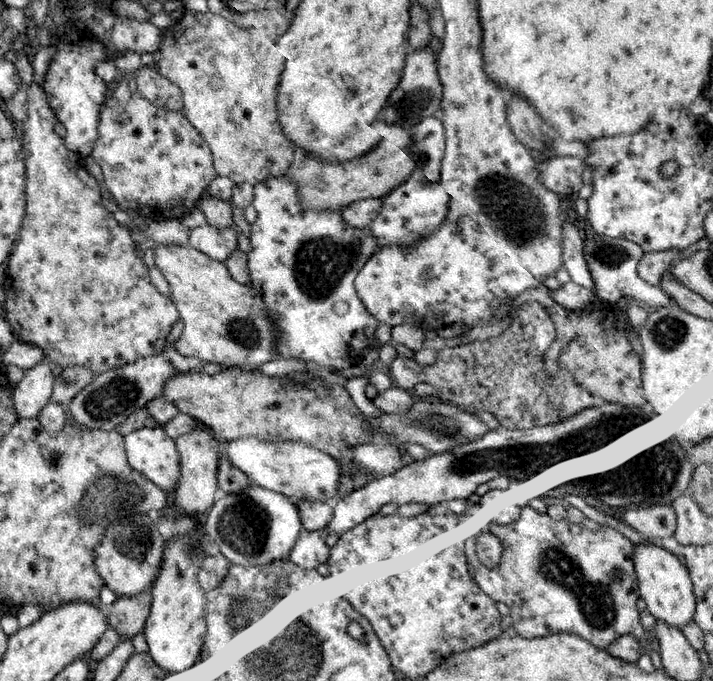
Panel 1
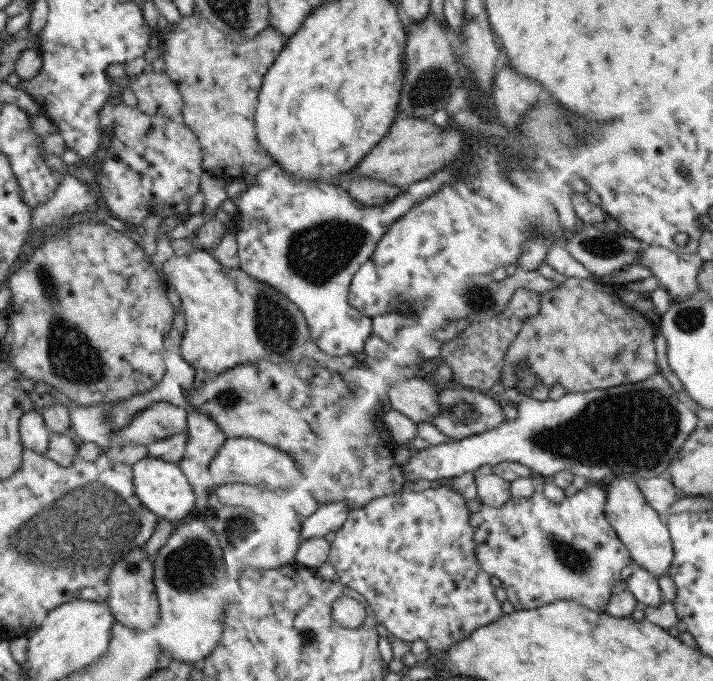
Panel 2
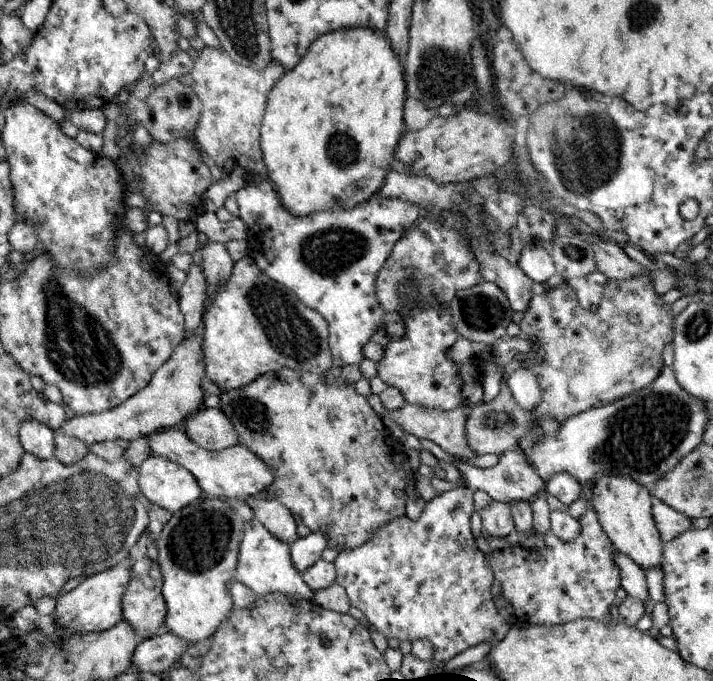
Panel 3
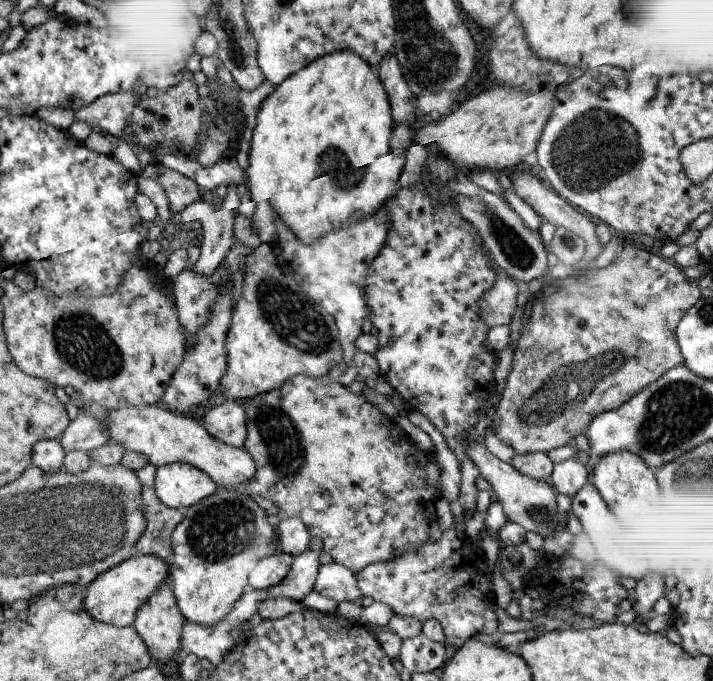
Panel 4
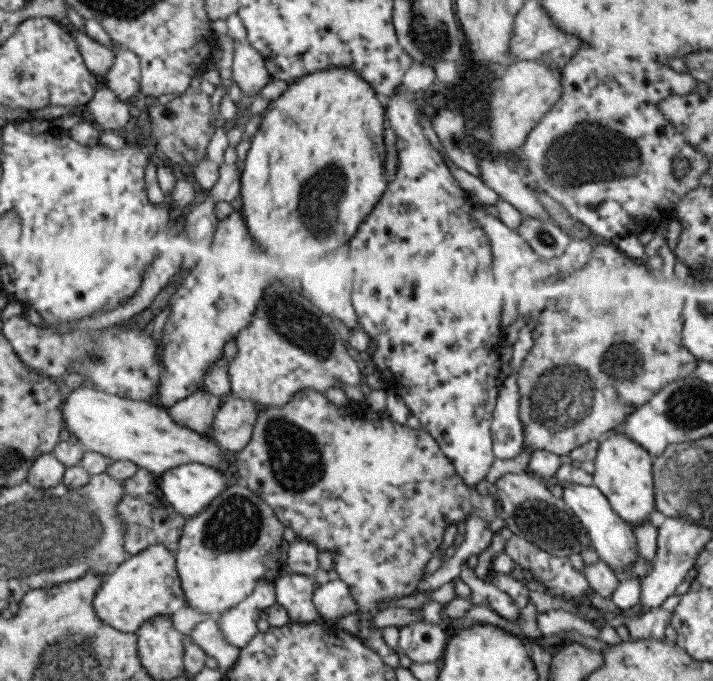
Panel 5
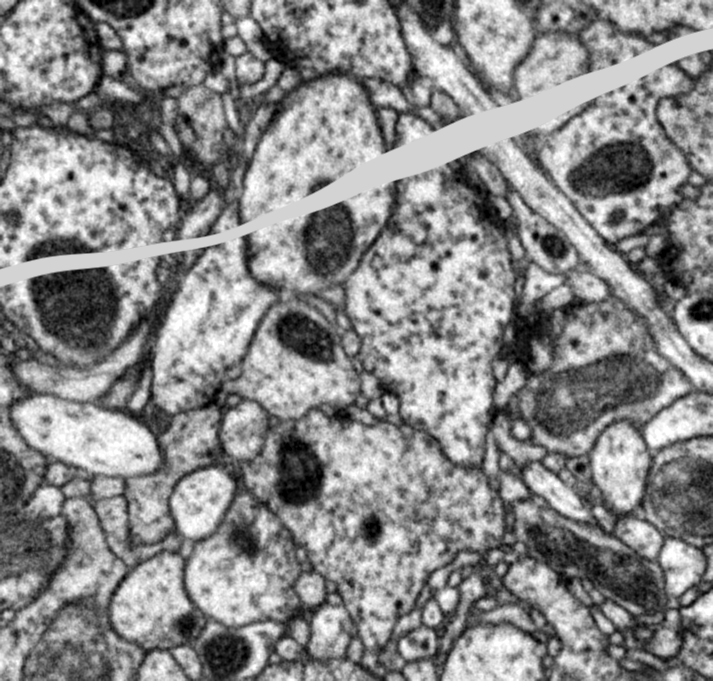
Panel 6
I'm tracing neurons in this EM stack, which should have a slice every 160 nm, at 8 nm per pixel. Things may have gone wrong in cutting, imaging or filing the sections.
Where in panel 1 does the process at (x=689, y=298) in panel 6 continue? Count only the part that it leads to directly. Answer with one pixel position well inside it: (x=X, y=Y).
(x=687, y=361)

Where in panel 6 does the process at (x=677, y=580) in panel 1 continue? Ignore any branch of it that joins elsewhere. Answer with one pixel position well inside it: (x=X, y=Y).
(x=621, y=461)

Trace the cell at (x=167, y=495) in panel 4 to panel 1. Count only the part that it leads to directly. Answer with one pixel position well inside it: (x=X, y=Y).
(x=151, y=451)

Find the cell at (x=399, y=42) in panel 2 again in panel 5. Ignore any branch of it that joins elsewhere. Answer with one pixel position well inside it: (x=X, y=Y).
(x=315, y=169)

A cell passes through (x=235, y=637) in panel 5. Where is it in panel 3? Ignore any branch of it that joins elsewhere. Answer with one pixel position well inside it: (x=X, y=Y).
(x=265, y=566)

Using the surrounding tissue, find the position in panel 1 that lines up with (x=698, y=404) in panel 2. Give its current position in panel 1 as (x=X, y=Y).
(x=696, y=421)

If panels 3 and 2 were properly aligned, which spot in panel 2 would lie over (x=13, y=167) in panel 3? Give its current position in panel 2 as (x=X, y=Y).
(x=12, y=182)

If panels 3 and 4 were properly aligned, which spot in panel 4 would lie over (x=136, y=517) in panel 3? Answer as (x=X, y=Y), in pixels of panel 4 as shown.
(x=144, y=514)

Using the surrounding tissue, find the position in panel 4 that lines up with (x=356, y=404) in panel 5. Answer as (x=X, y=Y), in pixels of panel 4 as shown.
(x=357, y=401)

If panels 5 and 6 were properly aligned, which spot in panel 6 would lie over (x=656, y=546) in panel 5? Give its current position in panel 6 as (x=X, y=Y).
(x=653, y=559)

